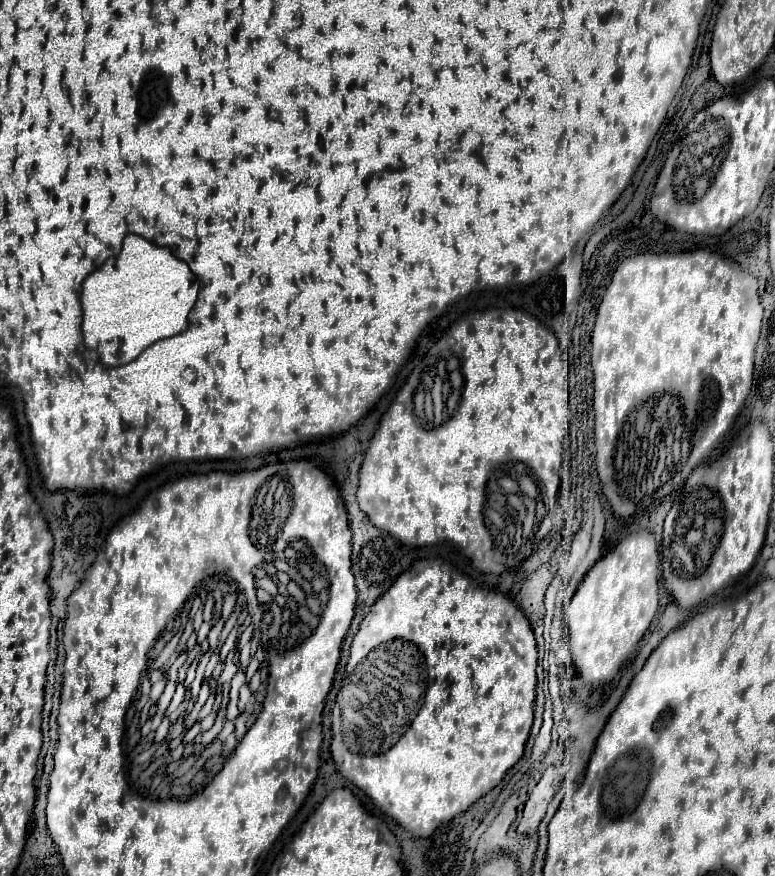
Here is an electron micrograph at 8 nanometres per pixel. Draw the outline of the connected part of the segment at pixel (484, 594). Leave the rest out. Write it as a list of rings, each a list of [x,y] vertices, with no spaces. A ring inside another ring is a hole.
[[[418,560],[410,570],[400,574],[400,578],[384,592],[376,606],[364,616],[360,628],[354,636],[350,658],[346,664],[344,686],[336,696],[332,710],[332,758],[338,772],[364,790],[374,804],[394,818],[402,828],[406,828],[416,838],[428,838],[442,822],[452,820],[454,816],[466,812],[472,804],[476,804],[484,794],[488,794],[494,786],[502,782],[506,772],[522,758],[524,744],[528,740],[532,728],[532,708],[536,696],[536,640],[530,628],[530,620],[526,614],[504,594],[476,586],[468,576],[458,572],[446,560]]]

